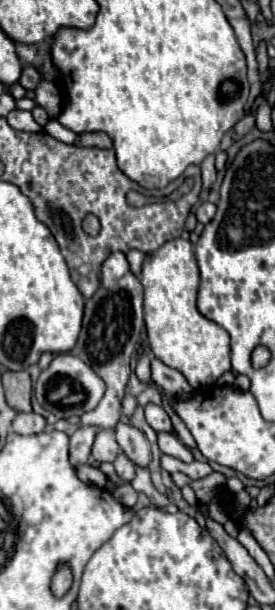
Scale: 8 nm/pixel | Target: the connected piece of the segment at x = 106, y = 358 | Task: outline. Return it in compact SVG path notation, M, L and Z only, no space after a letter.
M112 253L100 267L100 283L102 283L102 289L108 293L108 295L100 295L100 287L98 291L86 301L86 307L84 307L84 321L82 321L82 331L80 331L80 337L78 337L78 343L76 343L76 353L82 361L86 361L106 383L106 393L100 401L100 405L88 413L84 413L80 417L80 425L96 425L96 427L108 427L108 429L114 429L116 423L120 421L120 409L122 409L122 397L126 393L126 383L128 383L128 377L130 377L130 359L136 351L136 345L138 345L138 339L140 339L140 329L144 325L144 317L142 317L142 283L138 281L138 277L130 271L128 267L128 261L126 261L126 255L124 253Z

